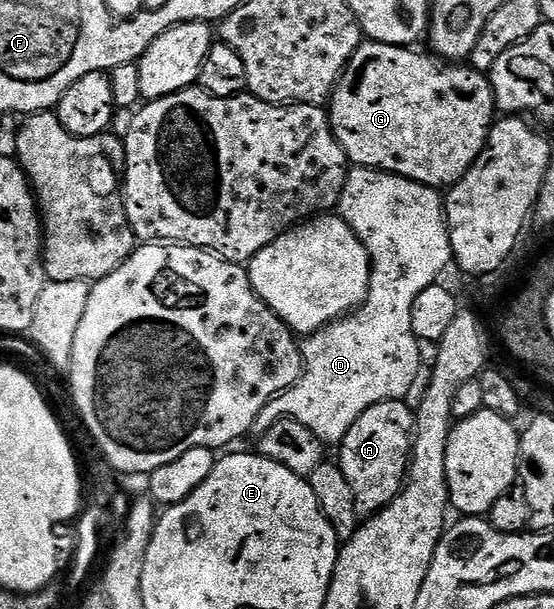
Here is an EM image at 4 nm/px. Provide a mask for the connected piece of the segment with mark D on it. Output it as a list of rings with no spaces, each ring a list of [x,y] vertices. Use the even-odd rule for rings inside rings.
[[[353,166],[349,170],[348,175],[344,178],[344,188],[340,193],[340,202],[338,204],[338,214],[344,219],[346,225],[360,239],[365,250],[368,251],[368,262],[372,266],[372,275],[368,278],[368,292],[364,296],[362,302],[351,313],[336,319],[332,323],[320,328],[319,331],[312,332],[303,340],[300,347],[300,357],[302,360],[302,370],[299,379],[288,388],[287,391],[280,392],[275,399],[271,399],[264,408],[262,413],[255,421],[257,428],[263,429],[279,421],[279,419],[293,419],[298,425],[306,425],[306,429],[310,429],[310,433],[314,433],[320,442],[325,445],[338,445],[346,437],[346,433],[350,429],[350,425],[354,425],[354,421],[358,417],[362,417],[362,413],[366,413],[366,409],[370,409],[379,403],[391,403],[400,401],[405,398],[412,384],[412,378],[417,375],[418,367],[416,367],[416,354],[419,353],[421,344],[415,335],[412,334],[412,306],[418,297],[418,293],[422,293],[427,287],[433,286],[437,282],[436,279],[444,271],[447,263],[453,262],[452,246],[450,245],[450,237],[448,236],[448,224],[444,218],[444,201],[441,192],[434,187],[427,187],[418,181],[410,181],[401,175],[391,175],[389,171],[377,171],[370,167]]]

